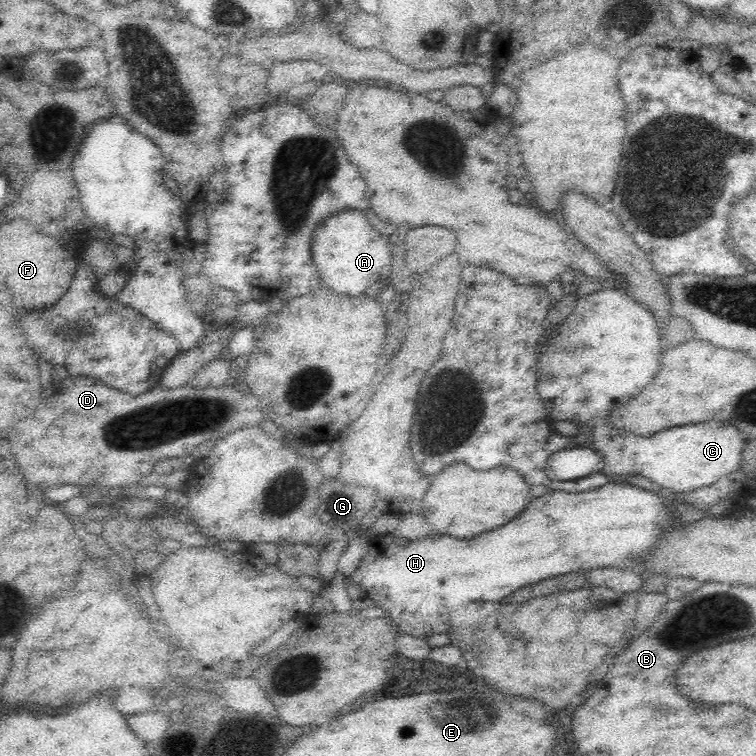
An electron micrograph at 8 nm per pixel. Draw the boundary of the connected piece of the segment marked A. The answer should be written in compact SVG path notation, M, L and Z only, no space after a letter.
M344 209L338 214L326 218L326 222L322 222L322 226L318 226L318 230L313 232L311 253L314 264L320 278L322 278L322 284L336 293L358 297L376 282L382 282L382 280L390 277L397 277L401 271L400 266L396 264L391 255L388 238L384 238L384 235L378 234L374 230L378 227L378 224L368 222L370 219L368 216L364 216L360 210Z

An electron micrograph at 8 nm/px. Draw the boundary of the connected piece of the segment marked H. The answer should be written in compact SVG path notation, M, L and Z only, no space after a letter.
M608 482L597 489L586 491L585 493L571 493L566 491L559 491L550 489L548 493L543 496L532 498L530 504L522 511L522 514L518 515L518 518L514 522L510 522L508 526L502 526L498 530L490 530L478 538L472 538L472 540L462 540L462 538L450 538L450 536L440 535L440 538L432 540L430 537L426 537L426 540L412 540L410 539L397 539L392 535L386 535L384 537L378 536L375 540L372 540L375 551L373 554L364 557L358 567L356 573L351 578L345 579L348 583L360 584L360 588L363 590L364 597L372 598L376 602L377 606L380 606L382 610L389 612L388 619L391 621L395 628L395 631L402 634L411 634L418 638L425 638L430 634L442 634L446 633L449 626L449 614L462 604L468 602L468 600L482 600L482 602L496 602L496 600L502 600L504 596L512 594L514 590L522 588L522 586L528 586L528 584L534 584L538 580L544 580L544 578L550 578L550 576L558 576L558 574L568 574L568 572L574 572L574 570L590 570L590 568L610 568L610 566L620 566L622 562L628 562L628 560L634 560L636 556L644 556L650 552L650 548L658 542L658 536L664 534L666 526L670 526L674 522L672 518L672 502L666 502L662 500L660 496L656 496L654 492L648 492L640 486L628 486L628 484L622 484L622 482Z

